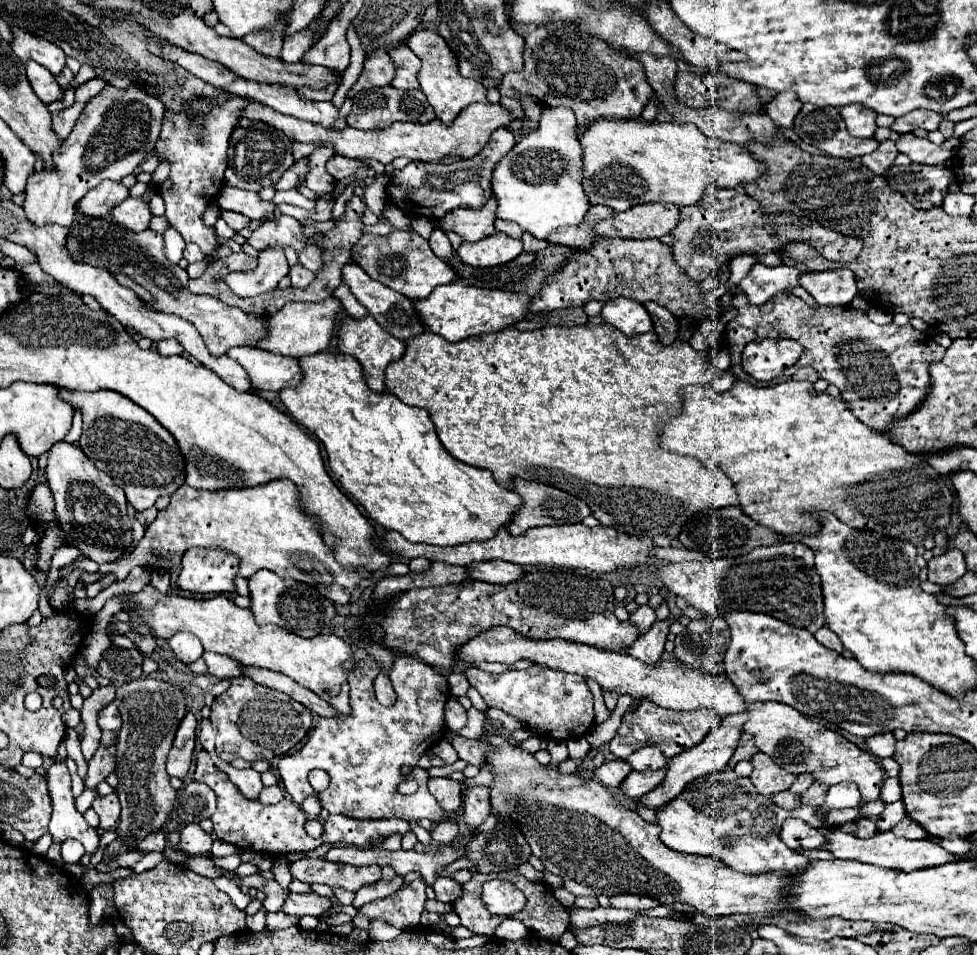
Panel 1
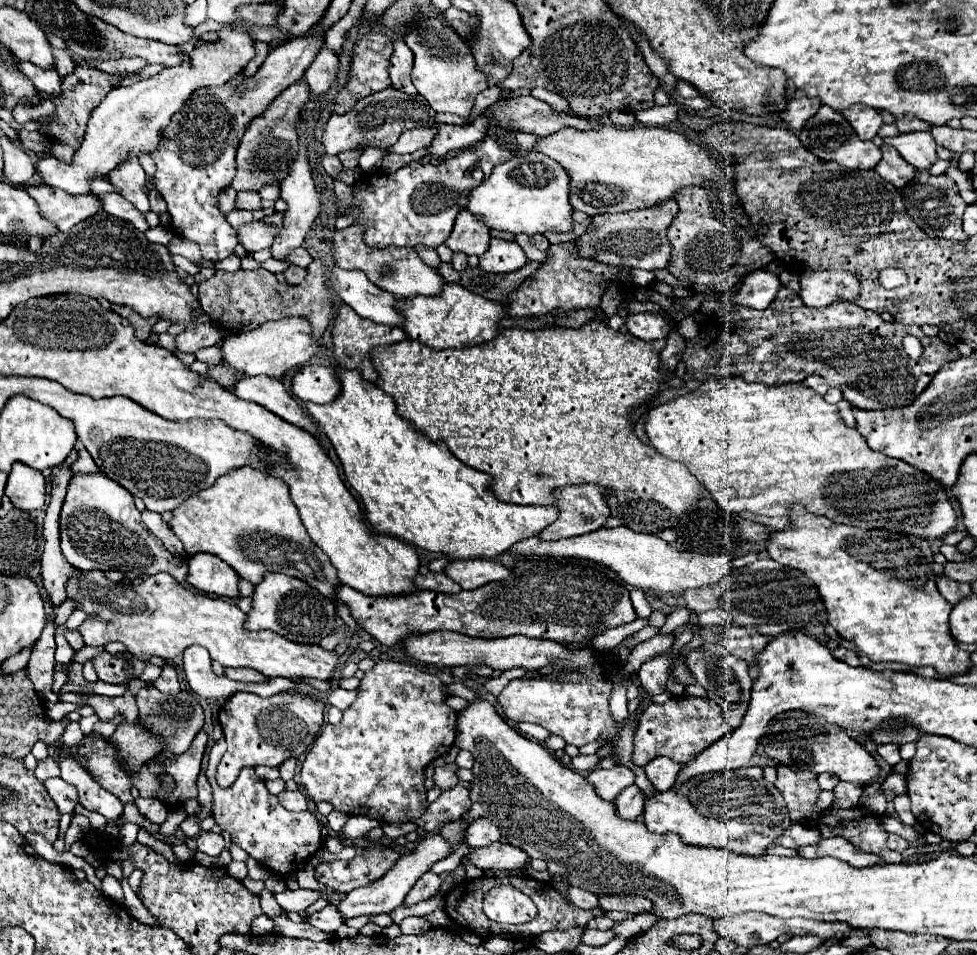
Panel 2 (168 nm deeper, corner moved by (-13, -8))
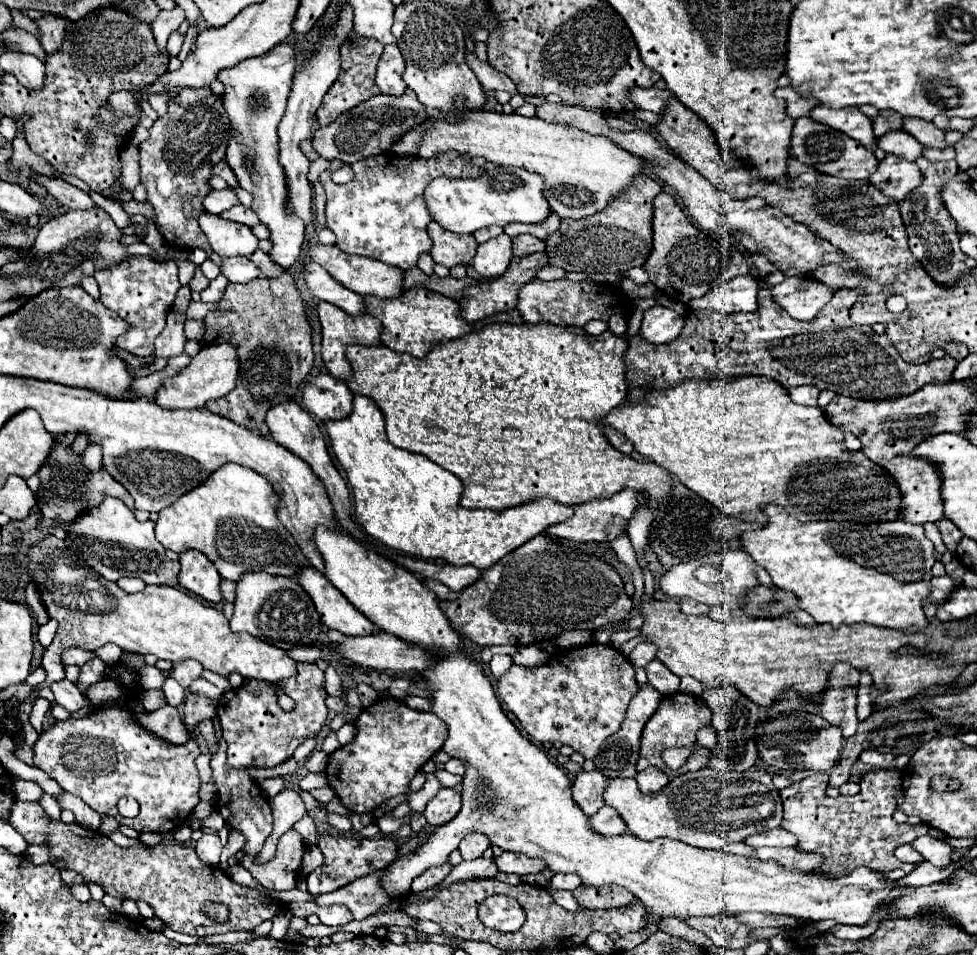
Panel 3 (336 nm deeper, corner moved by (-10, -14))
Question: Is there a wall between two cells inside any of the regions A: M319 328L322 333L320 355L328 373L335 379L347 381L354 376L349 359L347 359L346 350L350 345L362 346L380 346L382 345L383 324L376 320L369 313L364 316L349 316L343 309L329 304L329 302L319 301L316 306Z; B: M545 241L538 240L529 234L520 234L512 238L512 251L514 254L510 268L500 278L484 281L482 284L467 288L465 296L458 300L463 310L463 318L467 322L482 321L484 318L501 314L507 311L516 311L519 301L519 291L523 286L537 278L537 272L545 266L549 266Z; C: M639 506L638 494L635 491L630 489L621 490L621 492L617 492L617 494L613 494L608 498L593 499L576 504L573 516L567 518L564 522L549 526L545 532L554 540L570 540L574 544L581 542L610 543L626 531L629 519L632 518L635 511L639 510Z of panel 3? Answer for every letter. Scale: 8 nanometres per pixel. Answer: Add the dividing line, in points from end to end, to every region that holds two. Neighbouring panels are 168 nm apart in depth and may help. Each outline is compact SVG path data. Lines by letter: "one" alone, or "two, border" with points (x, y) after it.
A: one
B: two, border (544, 251), (529, 254), (514, 256)
C: one

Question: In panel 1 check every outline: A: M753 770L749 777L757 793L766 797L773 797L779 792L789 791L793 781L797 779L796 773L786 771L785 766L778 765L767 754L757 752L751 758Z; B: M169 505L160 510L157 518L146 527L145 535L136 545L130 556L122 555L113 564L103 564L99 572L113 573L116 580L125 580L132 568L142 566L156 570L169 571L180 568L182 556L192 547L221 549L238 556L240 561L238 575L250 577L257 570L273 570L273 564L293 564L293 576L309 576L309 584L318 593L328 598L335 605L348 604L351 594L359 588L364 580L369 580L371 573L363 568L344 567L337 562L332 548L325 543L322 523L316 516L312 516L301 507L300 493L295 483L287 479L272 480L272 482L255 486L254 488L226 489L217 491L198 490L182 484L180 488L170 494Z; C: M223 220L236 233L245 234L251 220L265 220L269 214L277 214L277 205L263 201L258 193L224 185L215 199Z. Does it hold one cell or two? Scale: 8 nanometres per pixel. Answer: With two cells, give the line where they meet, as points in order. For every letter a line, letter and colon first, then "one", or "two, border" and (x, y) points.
A: one
B: one
C: two, border (221, 212), (223, 210), (236, 211), (251, 219)

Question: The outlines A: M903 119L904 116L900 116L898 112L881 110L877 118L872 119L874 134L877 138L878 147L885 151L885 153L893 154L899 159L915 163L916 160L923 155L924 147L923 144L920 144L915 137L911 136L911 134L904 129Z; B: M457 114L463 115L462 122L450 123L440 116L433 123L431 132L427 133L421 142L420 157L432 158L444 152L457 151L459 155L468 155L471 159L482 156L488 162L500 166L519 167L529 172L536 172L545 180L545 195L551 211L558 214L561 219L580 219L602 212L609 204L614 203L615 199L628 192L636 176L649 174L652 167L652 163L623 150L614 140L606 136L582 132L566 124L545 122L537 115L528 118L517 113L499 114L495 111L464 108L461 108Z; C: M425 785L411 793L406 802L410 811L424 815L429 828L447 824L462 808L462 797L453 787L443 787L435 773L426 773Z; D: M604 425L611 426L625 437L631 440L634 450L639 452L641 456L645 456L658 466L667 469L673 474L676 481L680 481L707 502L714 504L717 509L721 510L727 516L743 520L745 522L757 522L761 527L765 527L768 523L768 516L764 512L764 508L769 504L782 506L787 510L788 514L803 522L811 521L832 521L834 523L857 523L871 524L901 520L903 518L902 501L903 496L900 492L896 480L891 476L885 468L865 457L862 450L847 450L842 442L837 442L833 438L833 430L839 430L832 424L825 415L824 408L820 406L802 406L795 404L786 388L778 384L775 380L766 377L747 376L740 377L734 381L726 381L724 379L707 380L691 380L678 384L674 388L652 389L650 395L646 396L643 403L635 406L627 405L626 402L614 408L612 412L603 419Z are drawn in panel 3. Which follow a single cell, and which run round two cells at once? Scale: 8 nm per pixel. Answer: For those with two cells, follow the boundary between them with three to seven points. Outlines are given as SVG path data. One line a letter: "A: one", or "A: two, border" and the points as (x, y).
A: two, border (903, 129), (889, 130), (877, 139)
B: one
C: two, border (443, 787), (426, 804), (422, 813)
D: one

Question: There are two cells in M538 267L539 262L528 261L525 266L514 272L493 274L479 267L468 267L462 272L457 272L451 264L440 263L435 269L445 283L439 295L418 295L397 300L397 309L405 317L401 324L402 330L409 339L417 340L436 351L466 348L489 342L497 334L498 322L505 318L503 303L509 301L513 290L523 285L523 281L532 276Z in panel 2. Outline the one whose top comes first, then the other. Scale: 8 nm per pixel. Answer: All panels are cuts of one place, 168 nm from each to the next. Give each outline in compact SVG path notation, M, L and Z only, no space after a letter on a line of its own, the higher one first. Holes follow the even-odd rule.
M528 261L519 270L505 274L489 273L479 267L468 267L462 272L457 272L451 264L445 263L440 263L435 269L445 283L460 284L486 300L503 304L509 301L509 295L513 290L523 285L523 281L532 276L538 267L539 262Z
M444 283L441 293L437 296L399 298L397 309L405 317L401 327L409 339L417 340L436 351L466 348L489 342L497 334L498 322L506 315L503 304L486 300L455 283Z

